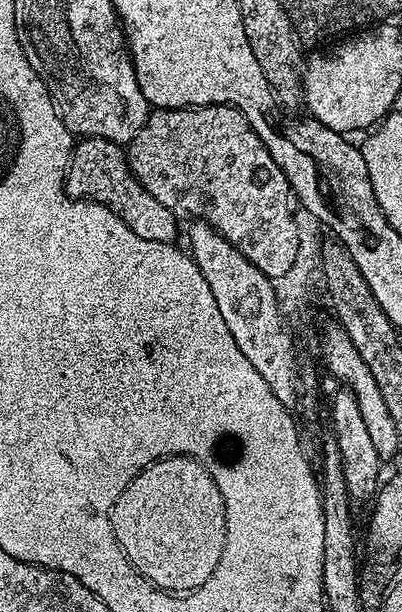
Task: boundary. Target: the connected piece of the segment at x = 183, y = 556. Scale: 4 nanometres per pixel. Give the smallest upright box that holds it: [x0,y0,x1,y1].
[110,459,226,594]

